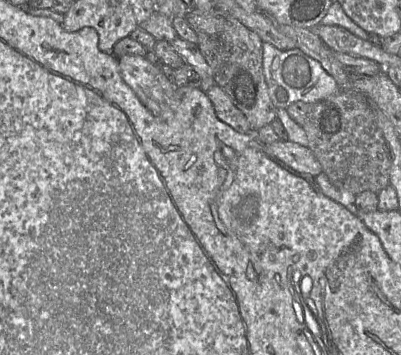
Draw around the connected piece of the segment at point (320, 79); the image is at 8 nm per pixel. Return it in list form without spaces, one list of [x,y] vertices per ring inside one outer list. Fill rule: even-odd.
[[[263,42],[263,72],[268,86],[269,96],[277,108],[277,117],[282,122],[288,140],[308,147],[309,140],[303,128],[298,125],[288,114],[286,108],[291,104],[302,101],[315,103],[322,101],[334,94],[340,88],[335,79],[329,75],[321,64],[298,48],[282,51],[270,43]]]

